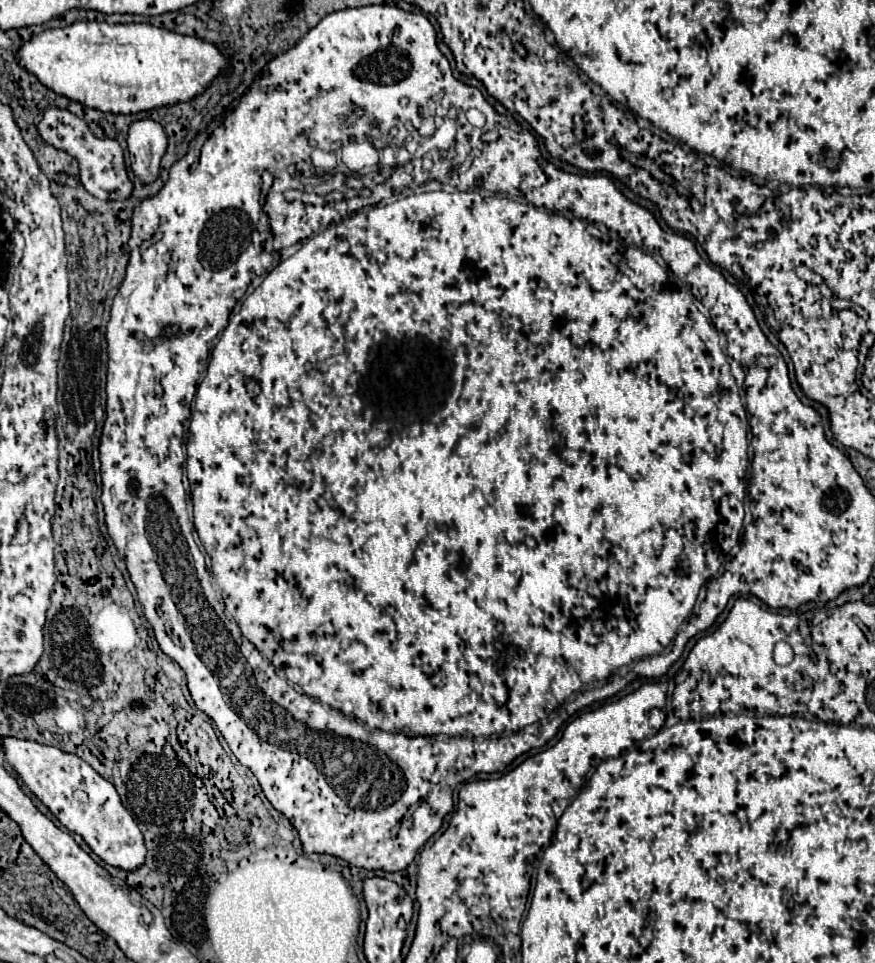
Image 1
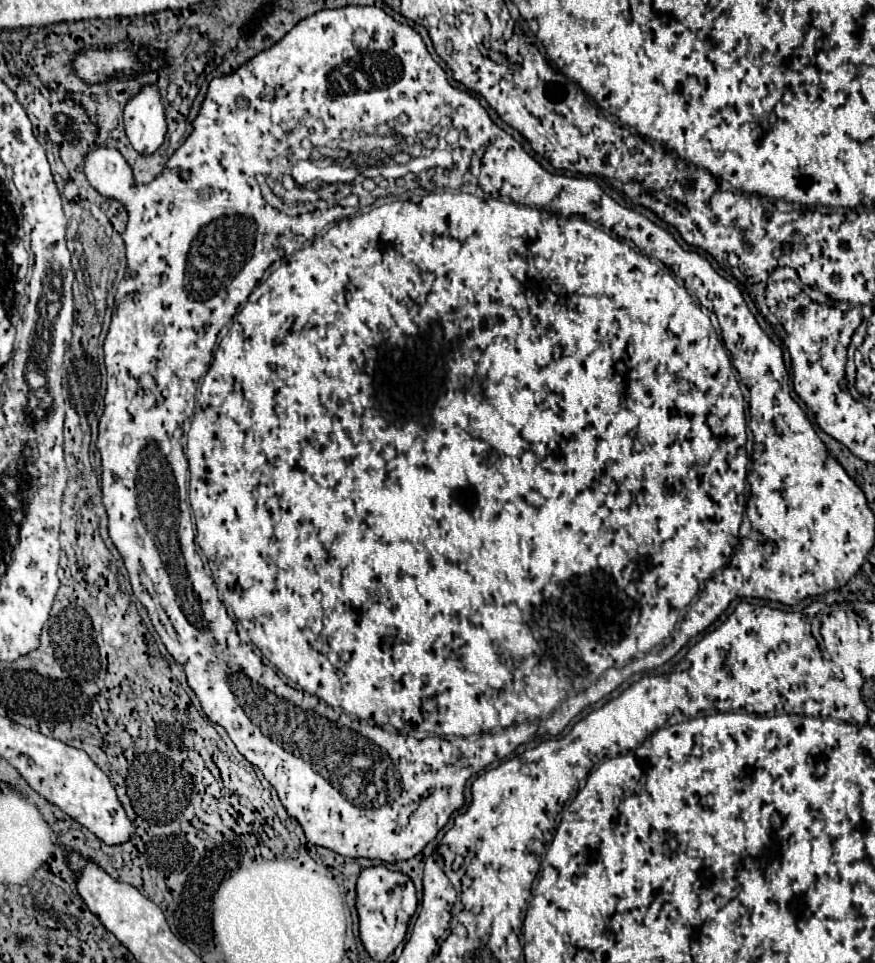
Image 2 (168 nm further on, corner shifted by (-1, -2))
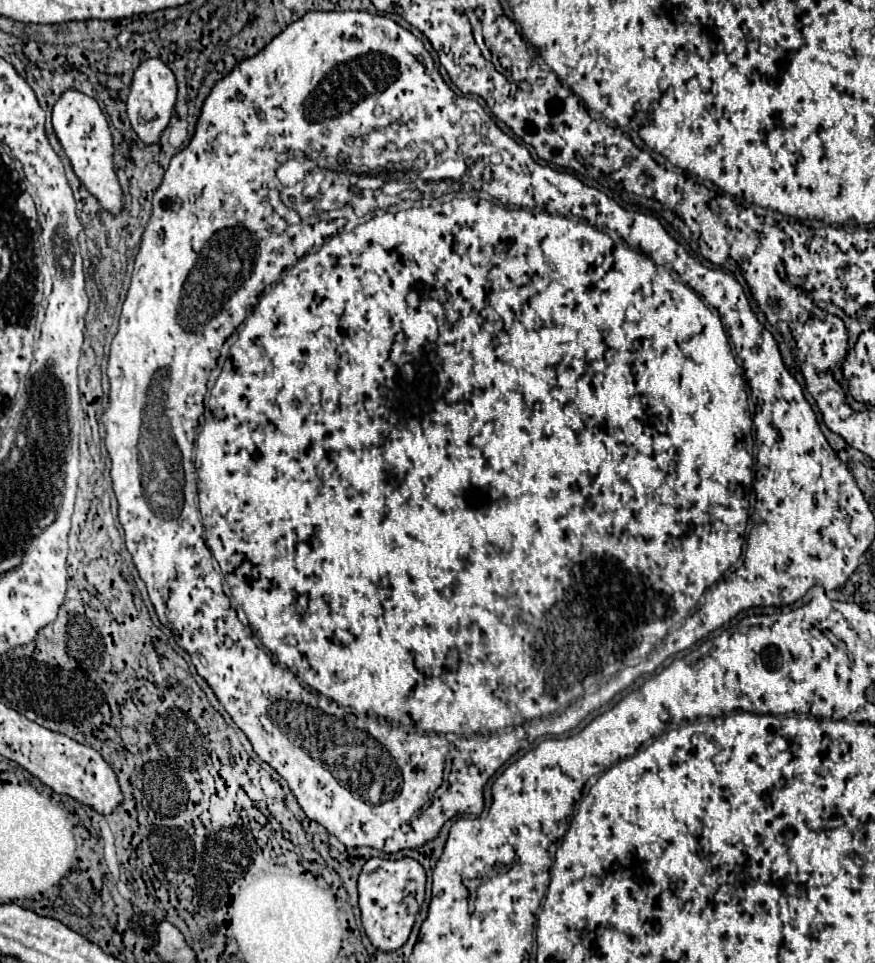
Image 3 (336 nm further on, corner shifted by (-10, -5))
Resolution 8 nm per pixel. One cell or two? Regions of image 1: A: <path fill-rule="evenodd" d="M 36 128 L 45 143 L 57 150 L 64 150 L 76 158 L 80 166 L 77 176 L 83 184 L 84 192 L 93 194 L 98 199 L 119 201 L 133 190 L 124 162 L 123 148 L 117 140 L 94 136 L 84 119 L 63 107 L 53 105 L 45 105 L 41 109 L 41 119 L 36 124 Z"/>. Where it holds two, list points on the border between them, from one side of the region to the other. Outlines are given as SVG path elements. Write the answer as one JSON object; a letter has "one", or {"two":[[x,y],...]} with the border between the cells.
{"A":"one"}

